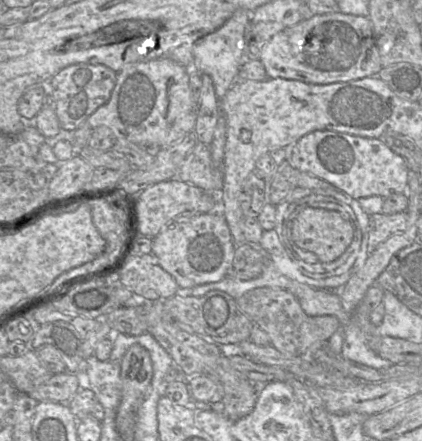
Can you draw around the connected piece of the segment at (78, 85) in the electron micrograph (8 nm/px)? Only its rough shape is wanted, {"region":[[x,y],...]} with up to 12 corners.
{"region":[[79,63],[49,80],[60,127],[74,131],[110,98],[117,72]]}

